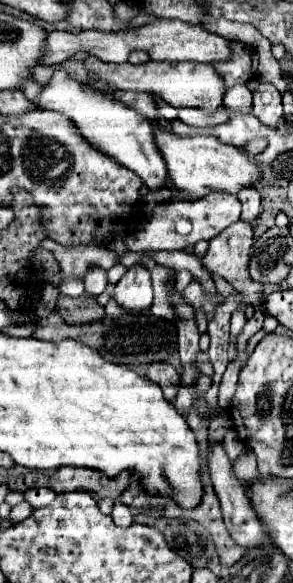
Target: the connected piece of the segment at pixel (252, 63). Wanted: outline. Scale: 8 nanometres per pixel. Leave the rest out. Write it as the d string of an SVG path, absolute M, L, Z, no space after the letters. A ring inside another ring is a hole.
M228 40L230 58L222 62L212 62L216 74L220 74L224 88L232 88L236 84L246 84L250 78L258 74L258 54L250 44L240 40Z

